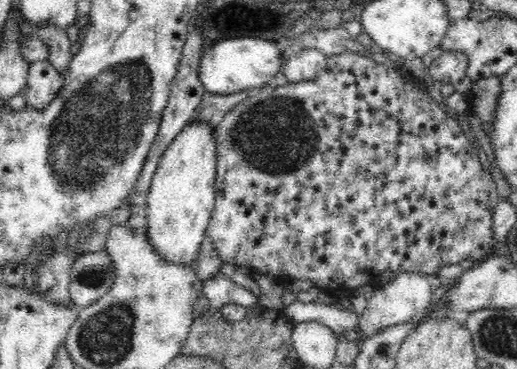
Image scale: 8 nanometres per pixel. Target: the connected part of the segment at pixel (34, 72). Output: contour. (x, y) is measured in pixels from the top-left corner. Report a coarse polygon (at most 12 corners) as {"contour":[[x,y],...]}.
{"contour":[[48,58],[30,63],[26,104],[41,111],[58,94],[60,71]]}

